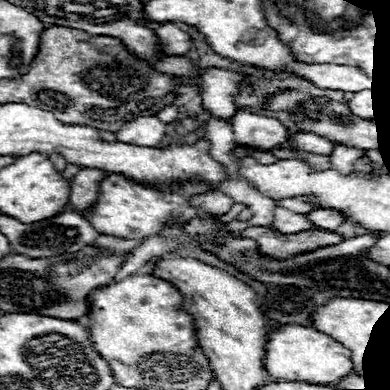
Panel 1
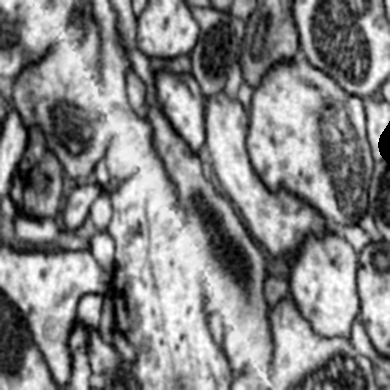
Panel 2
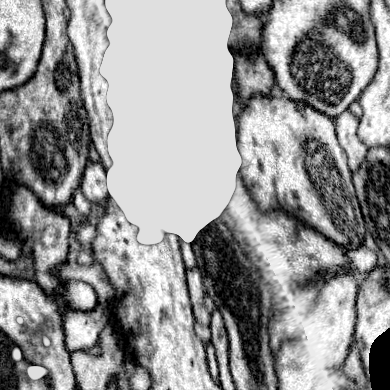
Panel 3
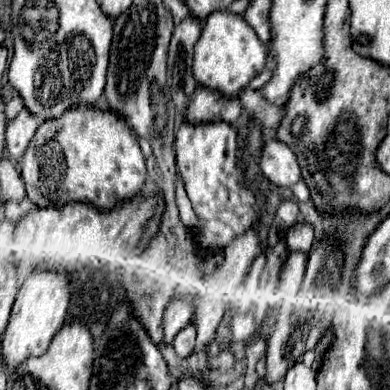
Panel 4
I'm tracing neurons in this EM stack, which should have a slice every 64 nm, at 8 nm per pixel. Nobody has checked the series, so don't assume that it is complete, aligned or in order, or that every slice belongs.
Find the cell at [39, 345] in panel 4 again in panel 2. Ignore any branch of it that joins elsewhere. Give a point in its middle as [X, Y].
[324, 279]

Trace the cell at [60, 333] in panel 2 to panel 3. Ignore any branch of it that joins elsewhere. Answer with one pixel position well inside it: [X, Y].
[15, 306]

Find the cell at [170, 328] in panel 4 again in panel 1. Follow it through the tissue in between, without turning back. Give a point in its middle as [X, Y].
[290, 223]

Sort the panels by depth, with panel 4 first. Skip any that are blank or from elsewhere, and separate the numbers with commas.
4, 1, 3, 2

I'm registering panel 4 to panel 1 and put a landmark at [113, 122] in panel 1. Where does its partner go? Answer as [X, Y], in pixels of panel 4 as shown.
[290, 133]

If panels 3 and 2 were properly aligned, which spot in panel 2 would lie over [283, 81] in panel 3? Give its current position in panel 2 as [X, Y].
[304, 58]

